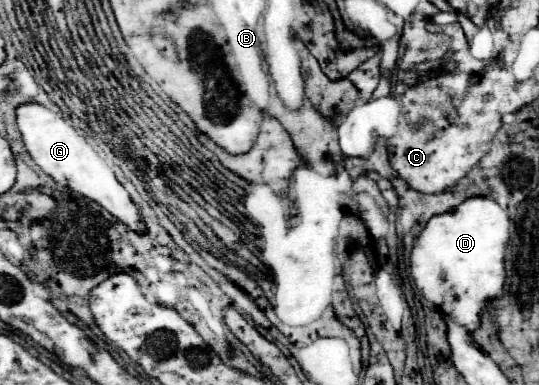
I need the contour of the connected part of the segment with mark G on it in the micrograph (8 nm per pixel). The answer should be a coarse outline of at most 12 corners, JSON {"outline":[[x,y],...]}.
{"outline":[[28,102],[16,124],[58,184],[146,232],[114,170],[60,114]]}

